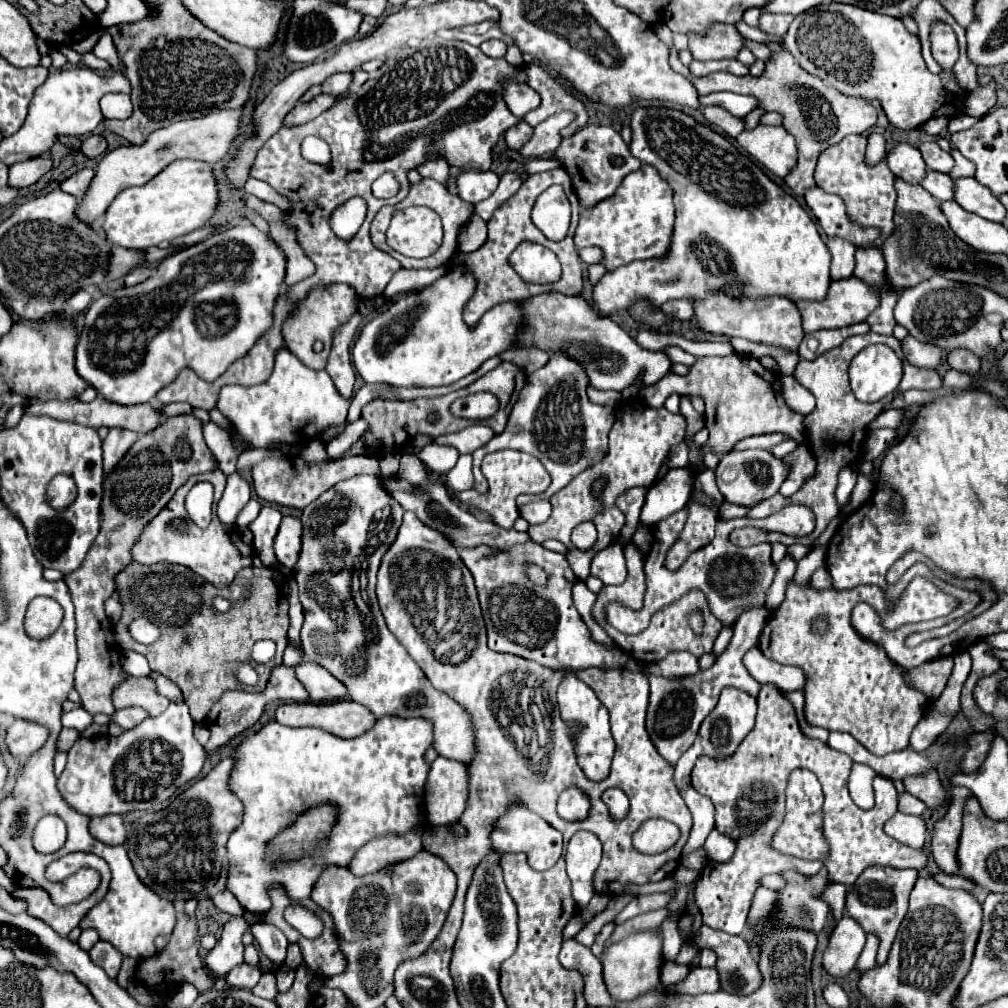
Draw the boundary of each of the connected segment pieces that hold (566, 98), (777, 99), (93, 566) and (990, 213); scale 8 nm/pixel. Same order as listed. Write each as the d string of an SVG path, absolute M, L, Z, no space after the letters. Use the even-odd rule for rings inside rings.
M534 62L526 64L523 69L528 77L528 84L542 97L542 104L528 112L522 120L528 122L532 128L538 126L546 116L558 112L558 110L574 110L578 114L578 120L572 122L568 128L562 130L562 136L572 136L578 128L586 126L588 122L588 110L584 102L576 96L576 92L564 84L559 77L549 75L549 71L542 65Z
M656 24L654 32L658 34L658 38L670 48L670 66L686 76L694 88L698 90L700 96L712 94L712 92L720 92L720 90L728 90L728 92L736 92L736 94L752 94L760 100L760 108L764 110L776 110L778 114L784 116L784 128L796 138L796 146L798 146L798 164L794 168L794 172L790 172L784 182L790 186L790 190L796 196L804 196L806 188L816 186L812 174L814 174L814 166L816 160L820 156L822 150L826 150L828 146L836 144L838 140L842 140L848 134L862 134L868 128L872 128L874 120L870 114L860 112L860 110L850 110L844 112L844 106L872 106L860 98L850 98L840 94L838 90L826 86L822 80L818 80L816 76L804 72L794 56L788 50L782 52L774 52L774 58L770 62L766 62L766 72L760 78L754 76L732 76L728 72L716 72L704 78L696 78L688 72L688 68L680 62L678 58L678 50L672 46L672 32L666 24Z
M188 414L166 418L156 430L142 434L128 450L126 458L116 466L104 484L102 496L102 524L90 552L82 566L64 576L72 602L76 606L76 642L78 664L74 672L74 690L80 694L82 706L90 714L114 714L112 692L128 678L122 670L122 648L114 640L112 622L104 612L104 602L116 592L116 574L132 562L132 546L138 542L146 522L156 518L158 512L170 502L174 492L194 474L210 472L216 468L214 454L204 442L202 422Z
M960 178L954 180L954 184L956 184L956 202L964 210L978 214L990 222L1004 224L1006 208L994 194L990 194L990 190L986 190L986 186L982 186L974 178Z

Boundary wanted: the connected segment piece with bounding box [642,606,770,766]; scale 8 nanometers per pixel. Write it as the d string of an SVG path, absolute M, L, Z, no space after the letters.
M754 606L754 610L744 610L742 616L738 618L738 622L734 624L734 636L732 636L730 646L718 656L718 660L714 662L712 668L702 670L694 676L664 678L664 676L654 676L646 668L642 668L644 676L650 682L650 704L648 704L648 714L646 714L646 730L648 730L648 736L652 738L652 744L656 746L658 754L666 762L676 766L678 758L692 746L702 720L714 710L722 688L734 686L744 692L750 692L754 698L758 696L760 682L756 682L750 676L750 672L744 668L742 656L752 646L758 644L758 636L762 632L762 628L766 626L768 616L770 616L770 612L764 606Z

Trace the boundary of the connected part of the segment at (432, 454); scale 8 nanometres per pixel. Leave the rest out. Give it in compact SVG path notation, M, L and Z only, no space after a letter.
M428 444L420 450L416 450L418 458L422 458L422 462L426 462L426 466L432 468L434 474L438 476L446 476L448 470L454 468L456 460L458 460L458 452L450 446L438 446L438 444Z

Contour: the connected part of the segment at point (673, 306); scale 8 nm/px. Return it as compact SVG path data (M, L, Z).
M682 298L682 300L670 300L666 302L666 306L662 306L662 312L670 318L676 318L680 322L688 322L692 320L692 300L690 298Z

